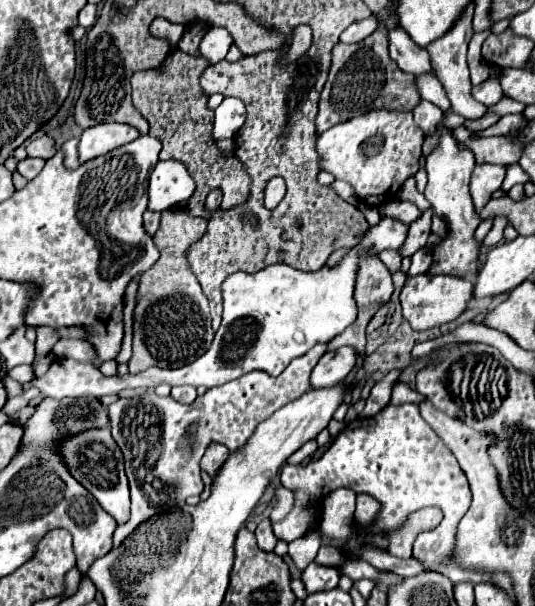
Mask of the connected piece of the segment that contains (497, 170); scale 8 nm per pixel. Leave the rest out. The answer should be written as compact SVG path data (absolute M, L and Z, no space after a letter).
M477 164L472 172L470 181L470 195L476 213L482 211L482 207L490 201L492 193L500 189L504 181L506 169L501 165Z

